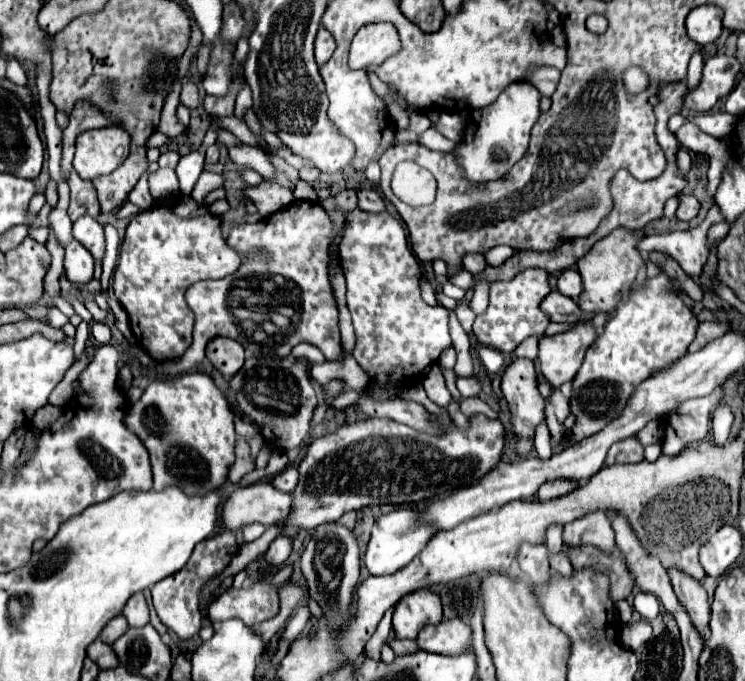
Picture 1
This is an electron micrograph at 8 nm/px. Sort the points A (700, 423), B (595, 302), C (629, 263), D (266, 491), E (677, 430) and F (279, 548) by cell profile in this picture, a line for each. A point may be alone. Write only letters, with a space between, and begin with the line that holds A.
A E
B C
D
F

